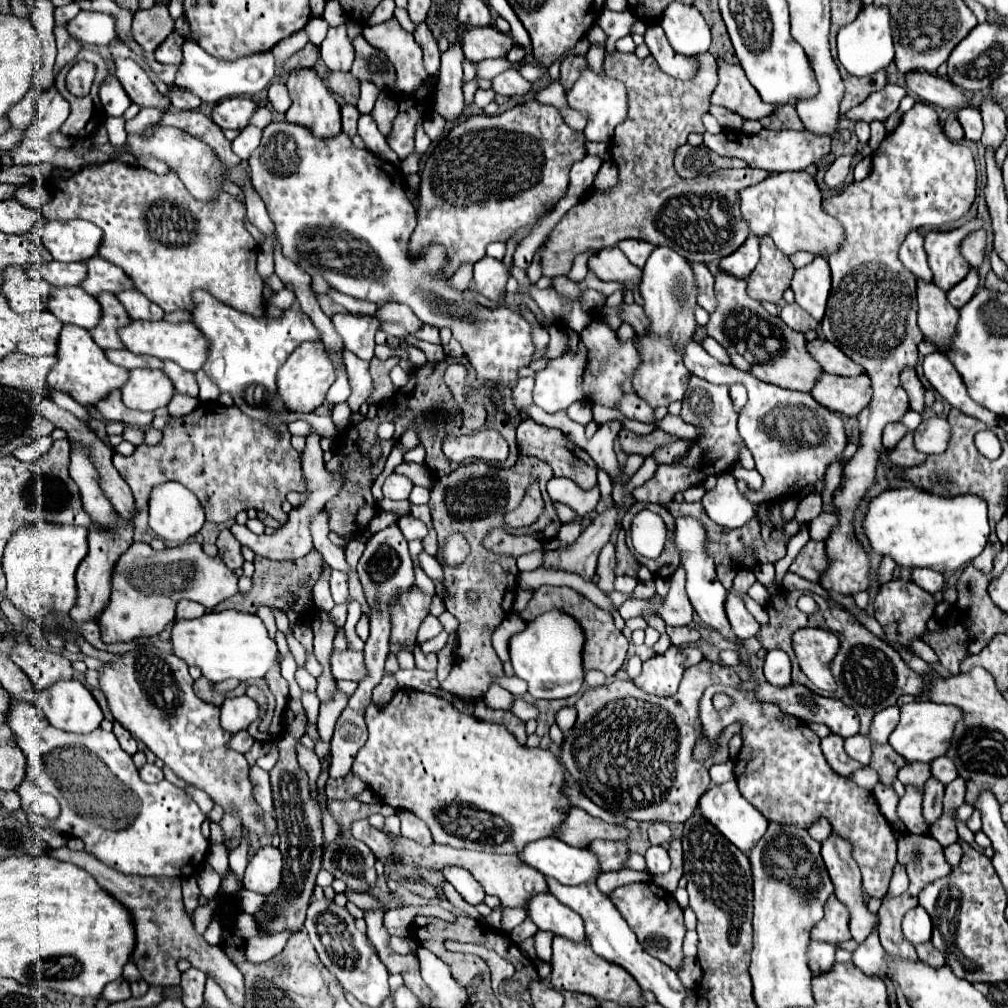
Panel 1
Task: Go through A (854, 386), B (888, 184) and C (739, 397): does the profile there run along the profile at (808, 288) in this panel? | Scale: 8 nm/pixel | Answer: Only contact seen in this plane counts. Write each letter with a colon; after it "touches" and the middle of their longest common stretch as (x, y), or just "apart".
A: apart
B: touches (831, 286)
C: apart

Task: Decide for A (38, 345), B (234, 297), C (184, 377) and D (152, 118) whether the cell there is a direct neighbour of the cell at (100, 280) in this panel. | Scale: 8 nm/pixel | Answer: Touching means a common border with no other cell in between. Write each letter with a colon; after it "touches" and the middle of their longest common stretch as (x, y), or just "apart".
A: apart
B: touches (119, 267)
C: apart
D: apart

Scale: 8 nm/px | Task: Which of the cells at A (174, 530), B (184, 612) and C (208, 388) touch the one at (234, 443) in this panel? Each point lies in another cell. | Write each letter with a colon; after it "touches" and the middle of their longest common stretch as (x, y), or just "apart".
A: touches (186, 488)
B: apart
C: touches (208, 400)

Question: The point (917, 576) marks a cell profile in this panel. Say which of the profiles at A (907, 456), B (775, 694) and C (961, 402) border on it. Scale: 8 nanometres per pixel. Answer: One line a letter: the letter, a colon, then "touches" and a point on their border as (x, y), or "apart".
A: apart
B: apart
C: apart

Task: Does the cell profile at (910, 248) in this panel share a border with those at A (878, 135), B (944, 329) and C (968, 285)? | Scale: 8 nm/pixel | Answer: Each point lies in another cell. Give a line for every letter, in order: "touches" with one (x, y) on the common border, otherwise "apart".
A: apart
B: touches (924, 282)
C: apart

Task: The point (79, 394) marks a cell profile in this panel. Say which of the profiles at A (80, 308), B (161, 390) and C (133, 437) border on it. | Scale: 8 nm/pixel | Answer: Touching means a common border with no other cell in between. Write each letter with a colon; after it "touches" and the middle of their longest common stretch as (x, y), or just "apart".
A: touches (76, 326)
B: touches (126, 380)
C: apart

